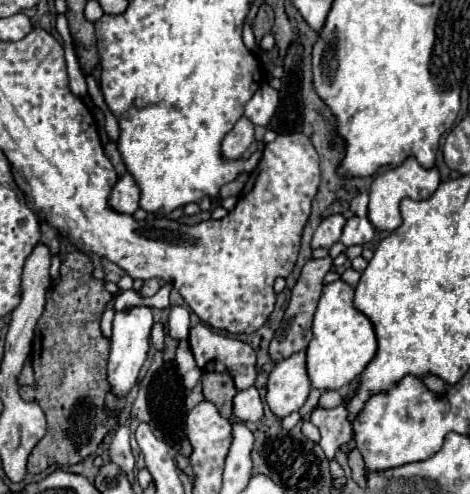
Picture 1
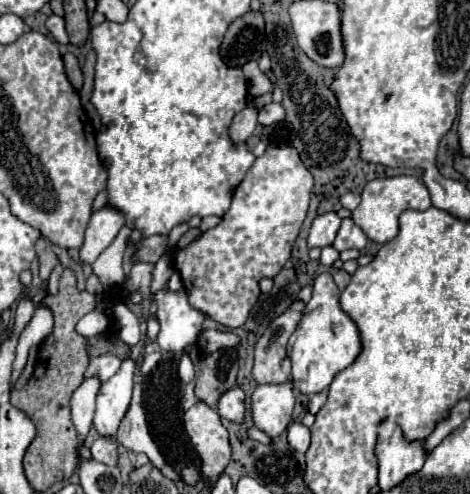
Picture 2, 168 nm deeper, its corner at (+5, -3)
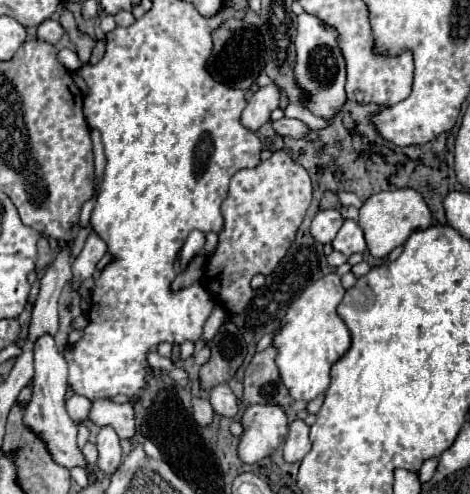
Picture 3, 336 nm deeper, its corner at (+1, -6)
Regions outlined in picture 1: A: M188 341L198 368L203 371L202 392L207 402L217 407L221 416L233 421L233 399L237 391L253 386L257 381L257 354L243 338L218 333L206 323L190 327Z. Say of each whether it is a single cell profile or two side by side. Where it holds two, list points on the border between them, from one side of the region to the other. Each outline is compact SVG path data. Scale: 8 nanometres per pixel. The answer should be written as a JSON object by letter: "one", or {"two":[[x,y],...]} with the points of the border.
{"A":{"two":[[203,373],[205,371],[227,372],[238,390]]}}

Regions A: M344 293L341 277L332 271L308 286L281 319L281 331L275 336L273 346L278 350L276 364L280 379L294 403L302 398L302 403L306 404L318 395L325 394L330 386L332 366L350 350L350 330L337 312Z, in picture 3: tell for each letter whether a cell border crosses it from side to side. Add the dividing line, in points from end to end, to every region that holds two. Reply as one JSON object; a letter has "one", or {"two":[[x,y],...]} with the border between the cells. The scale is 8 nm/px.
{"A":"one"}

